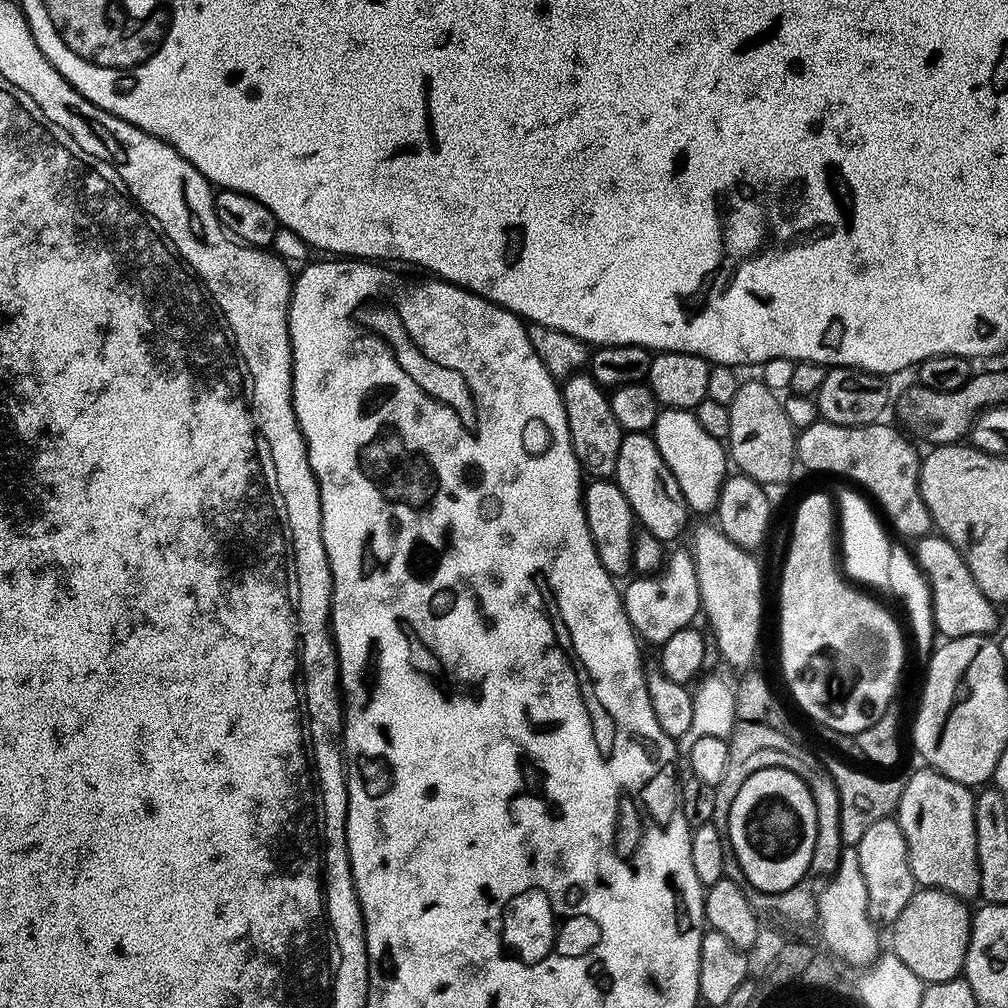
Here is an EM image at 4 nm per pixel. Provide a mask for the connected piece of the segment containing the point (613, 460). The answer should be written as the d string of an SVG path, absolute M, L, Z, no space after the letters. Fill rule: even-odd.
M577 374L567 377L562 384L566 422L570 430L570 443L585 473L592 478L612 478L618 466L618 446L622 446L622 438L626 434L621 428L618 418L614 418L612 401L609 393L601 388L597 377Z

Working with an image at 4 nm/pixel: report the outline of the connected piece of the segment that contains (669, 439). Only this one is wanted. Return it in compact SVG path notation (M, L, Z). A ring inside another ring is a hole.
M664 408L656 418L656 425L652 427L651 435L666 466L670 466L689 509L693 513L715 513L716 506L720 502L720 492L730 472L730 457L725 445L710 438L710 434L706 434L706 430L698 426L695 411L686 408Z

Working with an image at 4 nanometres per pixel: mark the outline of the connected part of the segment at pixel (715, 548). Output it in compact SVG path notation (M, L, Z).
M719 527L700 528L692 536L690 551L696 557L698 590L703 615L708 615L716 631L714 641L725 665L737 664L747 669L756 656L760 644L760 619L764 616L764 580L760 577L760 564L753 553L739 548Z

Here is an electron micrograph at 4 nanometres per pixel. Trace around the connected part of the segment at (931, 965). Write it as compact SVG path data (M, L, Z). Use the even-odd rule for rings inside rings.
M940 888L913 891L910 902L890 925L890 952L902 960L925 985L955 980L964 971L964 959L972 937L972 912L965 901Z

